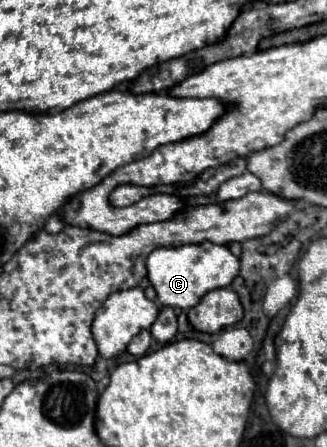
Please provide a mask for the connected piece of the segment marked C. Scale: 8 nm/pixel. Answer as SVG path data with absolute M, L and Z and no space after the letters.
M190 243L168 249L154 249L146 259L148 281L156 289L158 301L166 307L190 309L212 289L228 287L238 275L240 261L228 247L216 243Z

